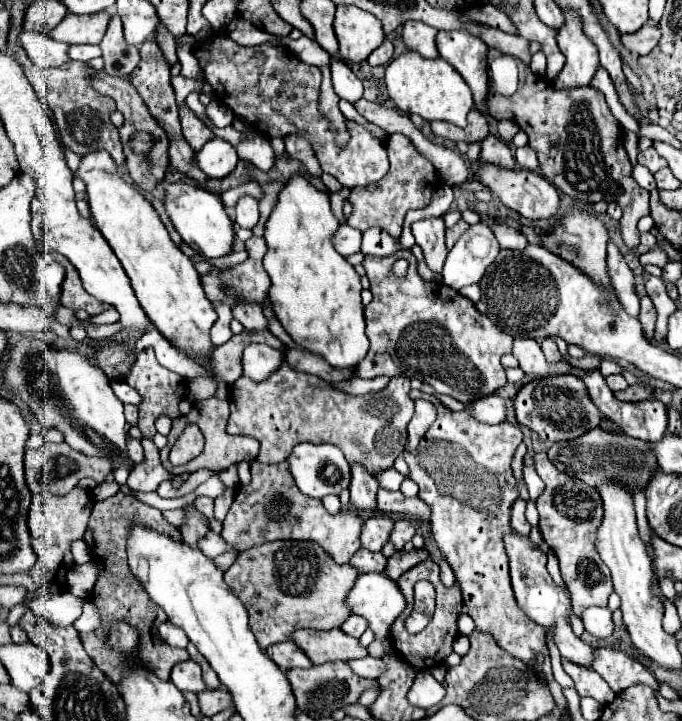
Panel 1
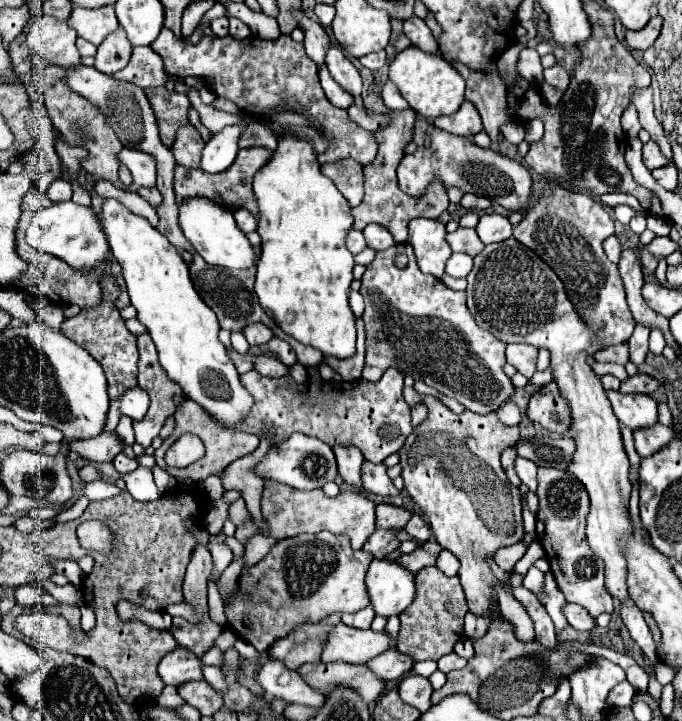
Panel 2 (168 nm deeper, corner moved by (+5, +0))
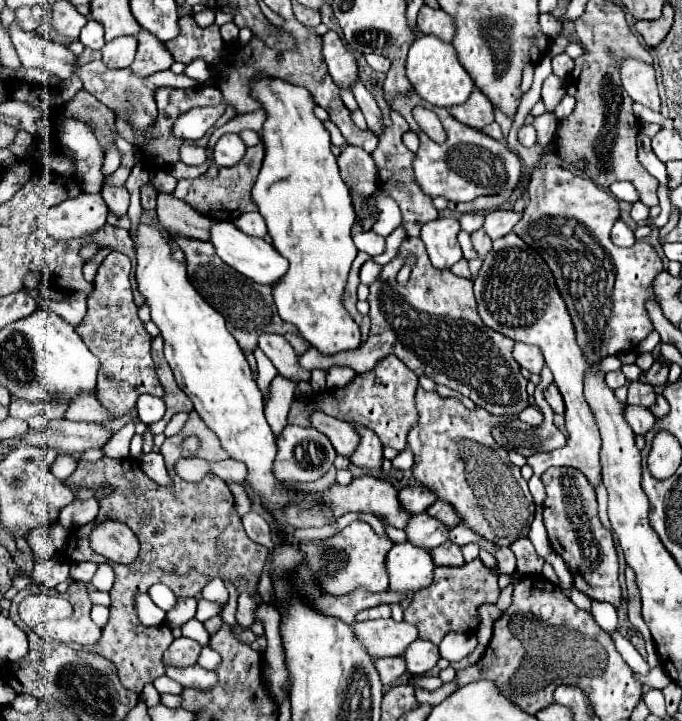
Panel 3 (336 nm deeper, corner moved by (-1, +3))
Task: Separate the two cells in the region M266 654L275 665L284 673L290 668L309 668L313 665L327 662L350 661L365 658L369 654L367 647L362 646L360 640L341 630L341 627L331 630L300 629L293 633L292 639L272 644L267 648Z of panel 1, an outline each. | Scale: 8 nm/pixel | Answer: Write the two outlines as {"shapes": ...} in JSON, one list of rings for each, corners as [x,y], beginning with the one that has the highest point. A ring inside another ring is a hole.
{"shapes":[[[[341,627],[331,630],[300,629],[293,633],[292,640],[308,654],[314,665],[347,662],[369,654],[359,639],[347,634]]],[[[292,639],[272,644],[267,648],[266,654],[284,673],[290,668],[306,669],[314,665],[308,658],[308,654],[305,654],[305,651]]]]}

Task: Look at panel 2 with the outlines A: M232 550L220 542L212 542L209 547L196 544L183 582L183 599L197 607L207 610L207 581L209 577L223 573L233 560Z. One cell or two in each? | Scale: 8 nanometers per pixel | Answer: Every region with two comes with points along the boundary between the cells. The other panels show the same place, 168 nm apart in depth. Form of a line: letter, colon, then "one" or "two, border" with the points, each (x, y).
A: two, border (209, 547), (208, 551), (213, 561), (213, 567), (210, 572), (212, 575)

